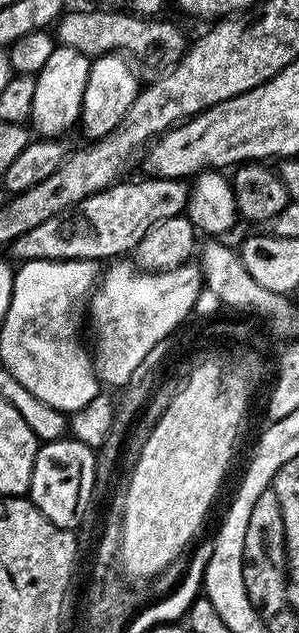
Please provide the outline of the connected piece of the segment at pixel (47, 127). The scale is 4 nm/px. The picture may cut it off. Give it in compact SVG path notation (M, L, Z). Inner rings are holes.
M55 45L52 56L36 75L36 92L32 92L32 112L29 125L35 135L54 140L65 130L79 125L84 100L84 84L88 84L91 59L85 58L76 48Z

